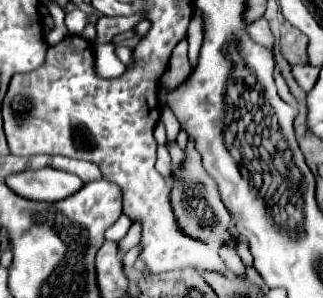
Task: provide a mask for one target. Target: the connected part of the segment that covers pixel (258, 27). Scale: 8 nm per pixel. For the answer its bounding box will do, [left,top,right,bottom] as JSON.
[246,18,274,48]

